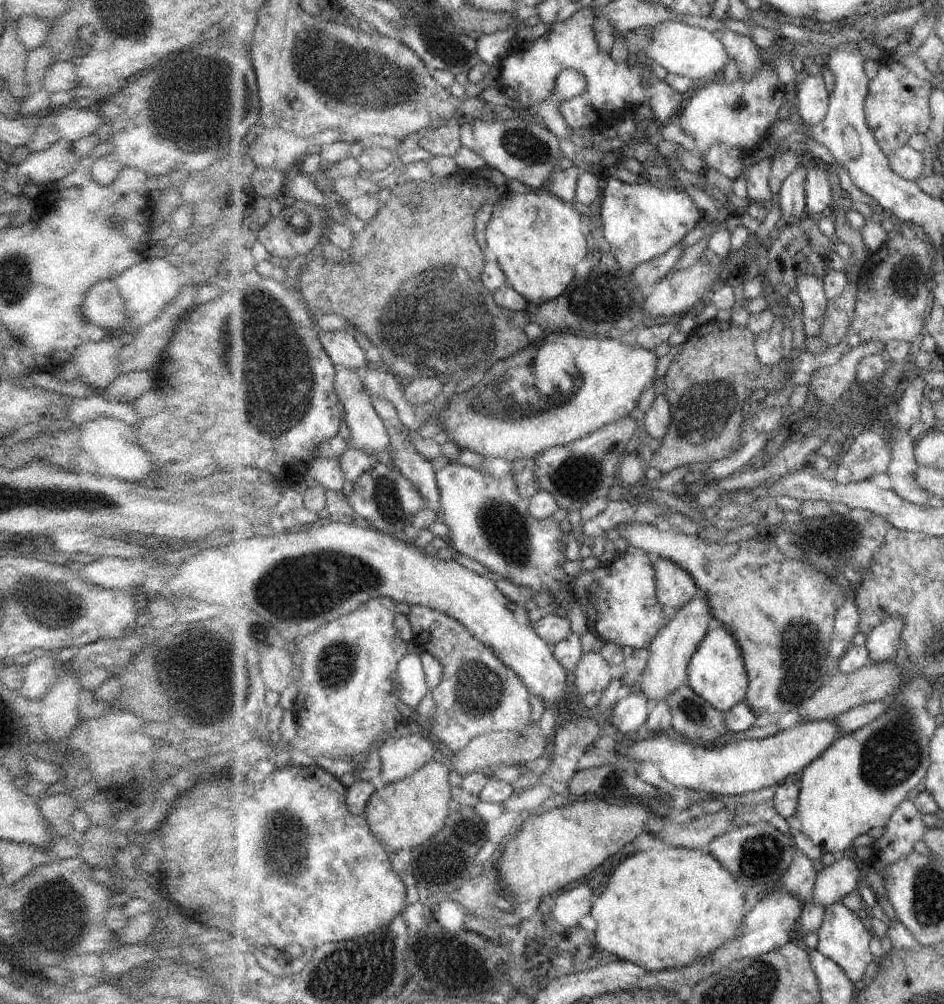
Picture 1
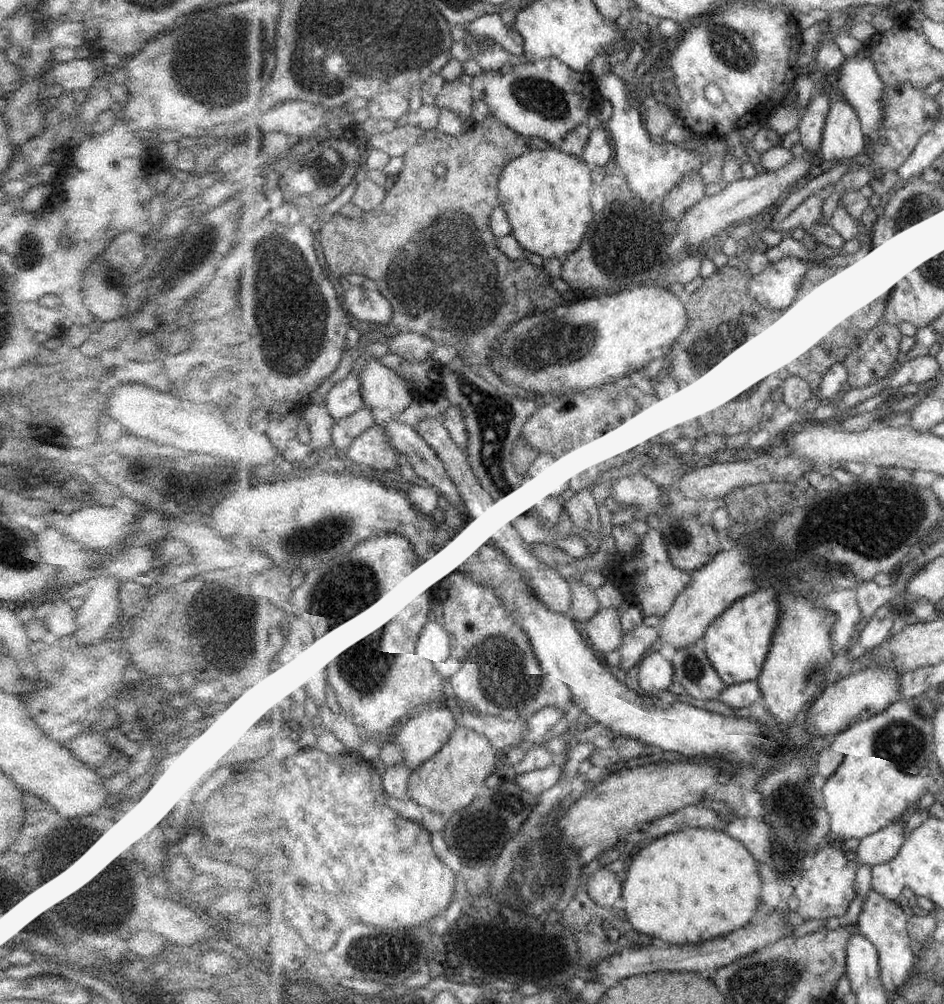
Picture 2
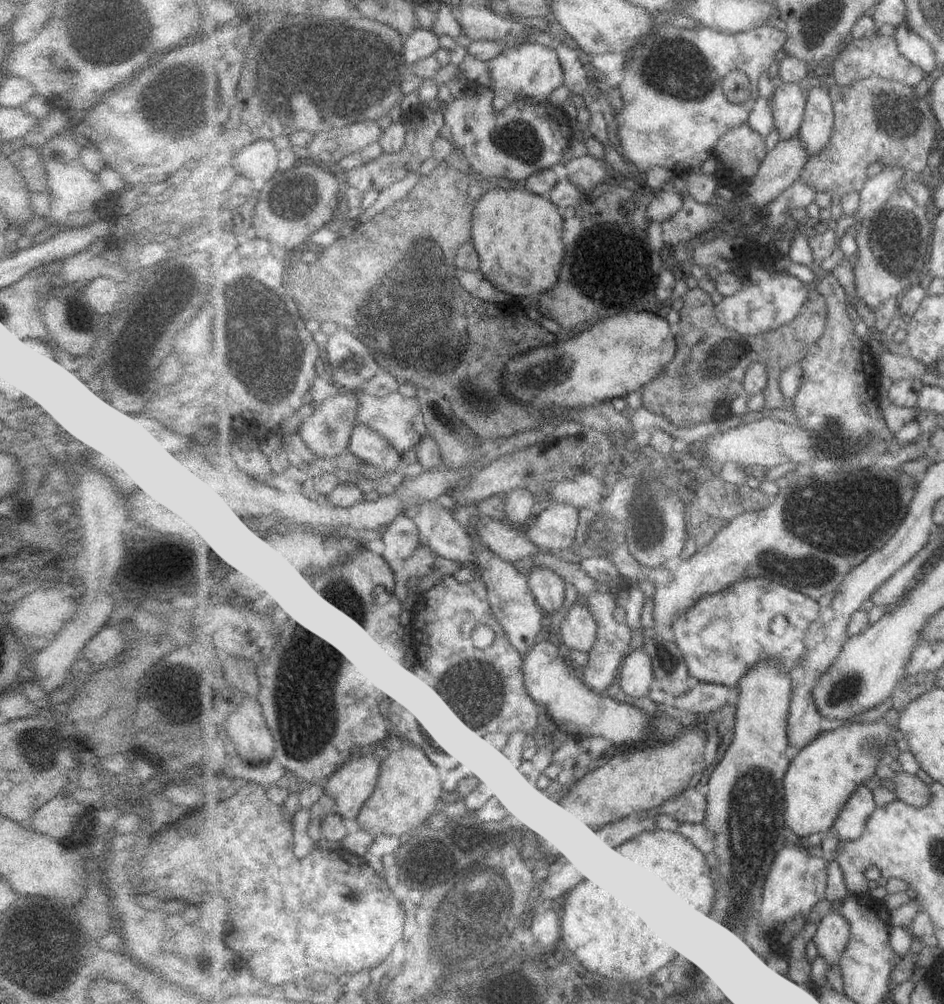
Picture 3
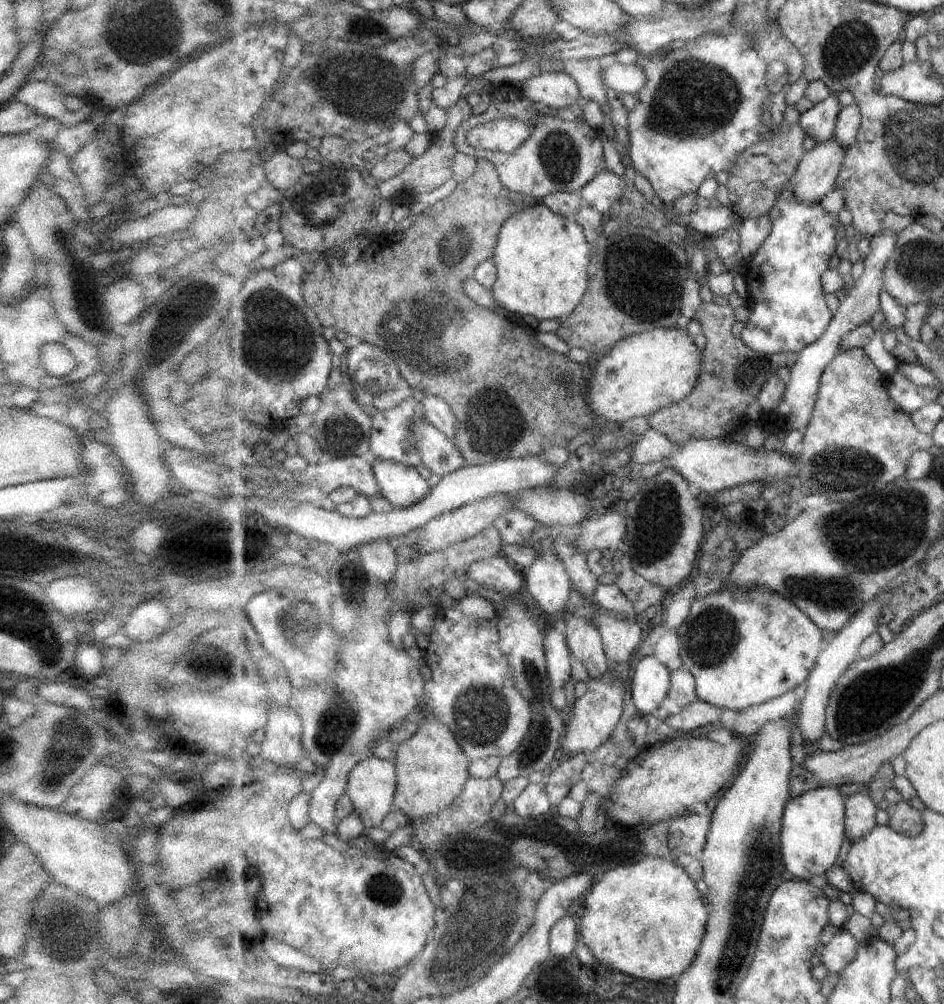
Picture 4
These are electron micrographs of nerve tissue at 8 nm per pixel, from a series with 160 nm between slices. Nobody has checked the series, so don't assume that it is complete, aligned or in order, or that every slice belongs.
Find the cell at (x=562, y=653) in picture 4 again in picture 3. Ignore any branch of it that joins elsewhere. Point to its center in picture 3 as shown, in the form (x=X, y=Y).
(x=550, y=677)

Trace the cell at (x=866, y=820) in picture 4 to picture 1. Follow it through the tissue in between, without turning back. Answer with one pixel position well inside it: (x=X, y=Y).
(x=834, y=883)

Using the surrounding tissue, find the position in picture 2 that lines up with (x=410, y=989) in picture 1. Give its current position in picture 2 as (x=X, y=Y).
(x=448, y=966)

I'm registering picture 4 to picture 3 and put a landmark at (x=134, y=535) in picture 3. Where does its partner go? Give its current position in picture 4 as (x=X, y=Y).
(x=172, y=511)

